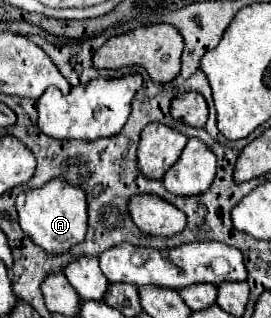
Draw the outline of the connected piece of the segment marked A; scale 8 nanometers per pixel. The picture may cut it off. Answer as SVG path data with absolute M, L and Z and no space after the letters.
M50 180L44 188L34 188L22 192L16 198L16 210L20 216L20 226L24 234L48 254L62 254L80 244L86 236L88 214L86 214L86 196L82 188L64 184L62 180Z

